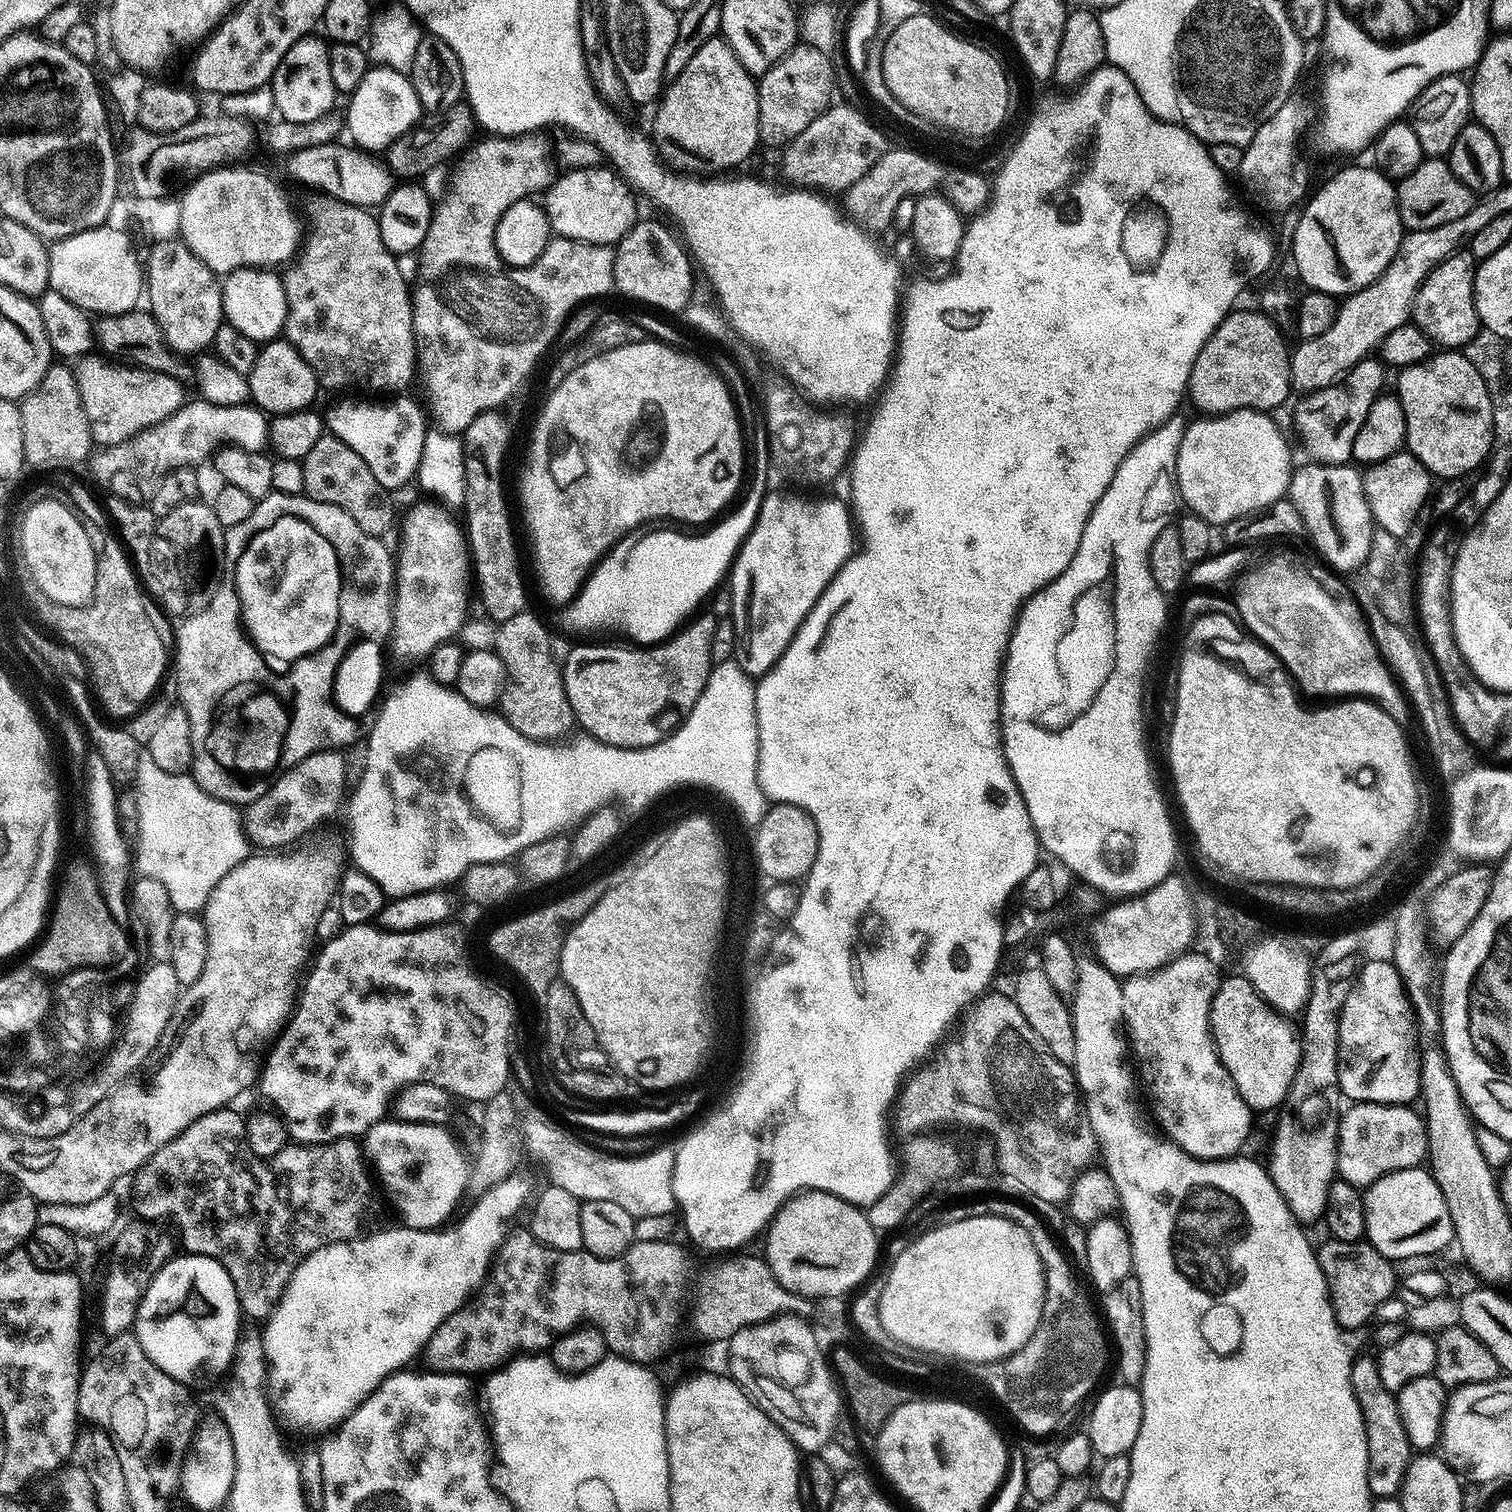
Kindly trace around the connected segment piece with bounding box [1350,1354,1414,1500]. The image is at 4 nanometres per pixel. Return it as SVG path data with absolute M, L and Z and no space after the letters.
M1357 1355L1350 1370L1350 1386L1358 1406L1362 1410L1362 1422L1366 1426L1366 1478L1373 1498L1381 1500L1387 1496L1399 1497L1400 1488L1404 1485L1406 1472L1414 1455L1410 1438L1406 1438L1406 1426L1402 1426L1402 1414L1398 1414L1396 1393L1386 1390L1381 1375L1378 1374L1376 1356Z

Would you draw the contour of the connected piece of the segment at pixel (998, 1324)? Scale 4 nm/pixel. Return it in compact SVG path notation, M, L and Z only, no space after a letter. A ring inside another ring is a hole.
M971 1216L953 1224L929 1227L920 1233L924 1240L909 1242L899 1256L891 1261L892 1269L886 1272L884 1289L880 1299L882 1326L886 1326L886 1330L890 1330L890 1334L894 1334L894 1338L898 1338L898 1342L906 1342L906 1346L914 1346L917 1353L920 1354L933 1352L931 1355L936 1358L951 1358L970 1363L1003 1362L1007 1360L1008 1356L1018 1351L1027 1342L1030 1334L1034 1332L1034 1326L1040 1321L1042 1306L1044 1305L1044 1276L1040 1260L1037 1258L1033 1243L1030 1242L1029 1235L1026 1234L1024 1227L997 1216Z

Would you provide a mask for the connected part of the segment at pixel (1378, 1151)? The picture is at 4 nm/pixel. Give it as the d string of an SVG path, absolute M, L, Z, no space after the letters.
M1353 1103L1343 1109L1340 1118L1340 1134L1336 1137L1336 1170L1339 1179L1356 1188L1366 1190L1378 1178L1391 1172L1419 1168L1428 1154L1428 1131L1423 1115L1415 1107L1406 1104L1361 1104Z

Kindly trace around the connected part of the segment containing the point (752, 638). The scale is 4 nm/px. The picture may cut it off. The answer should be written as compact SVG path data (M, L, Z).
M769 490L765 494L761 509L758 511L757 520L754 522L753 528L745 538L744 543L740 545L730 569L730 579L732 578L732 584L730 584L732 596L730 619L736 631L736 654L734 659L745 675L751 678L765 676L776 665L778 658L782 658L782 654L786 650L786 646L790 646L798 626L802 626L806 614L810 614L814 602L818 602L818 598L824 593L828 583L836 577L841 566L852 557L854 551L852 534L854 538L854 518L850 513L849 505L845 501L843 504L842 501L831 500L828 496L799 496L796 492L775 492L775 490Z

